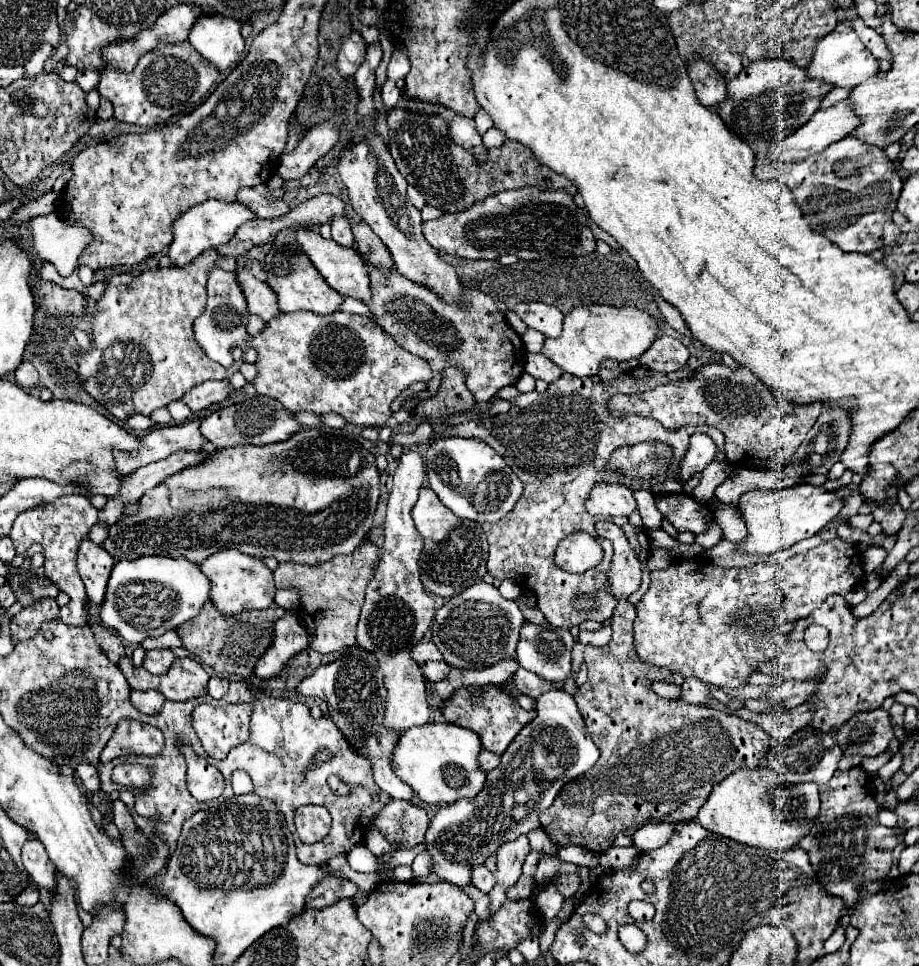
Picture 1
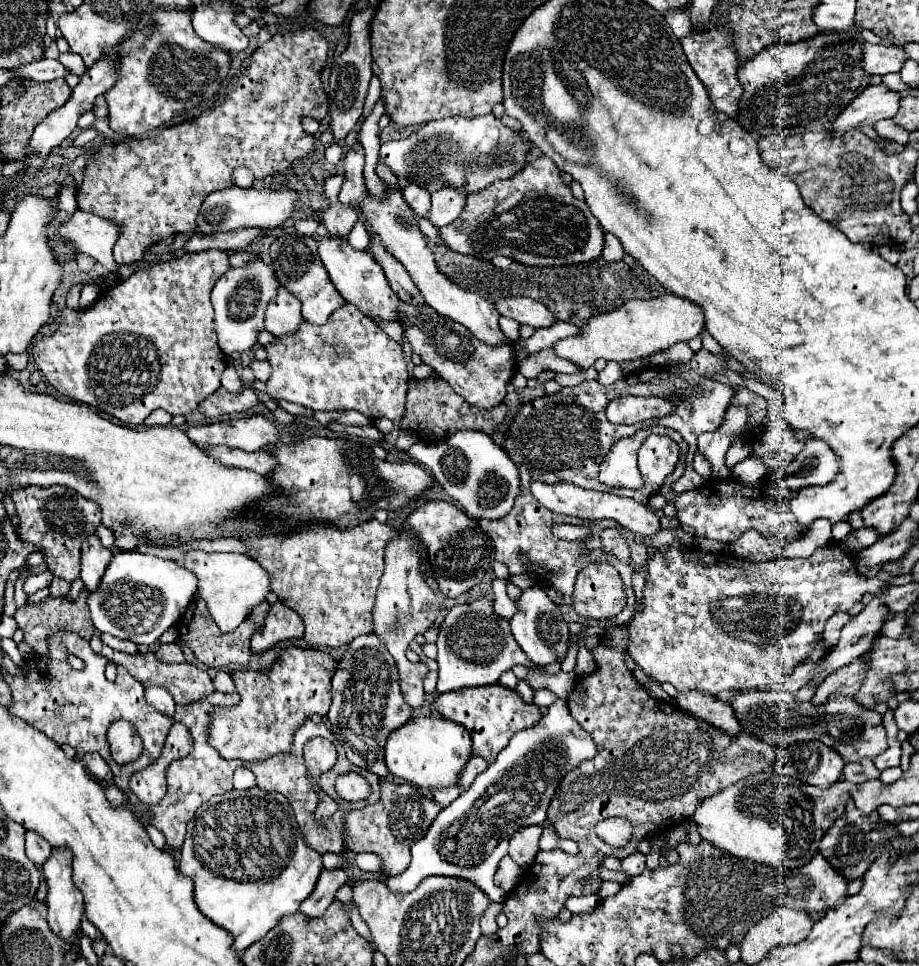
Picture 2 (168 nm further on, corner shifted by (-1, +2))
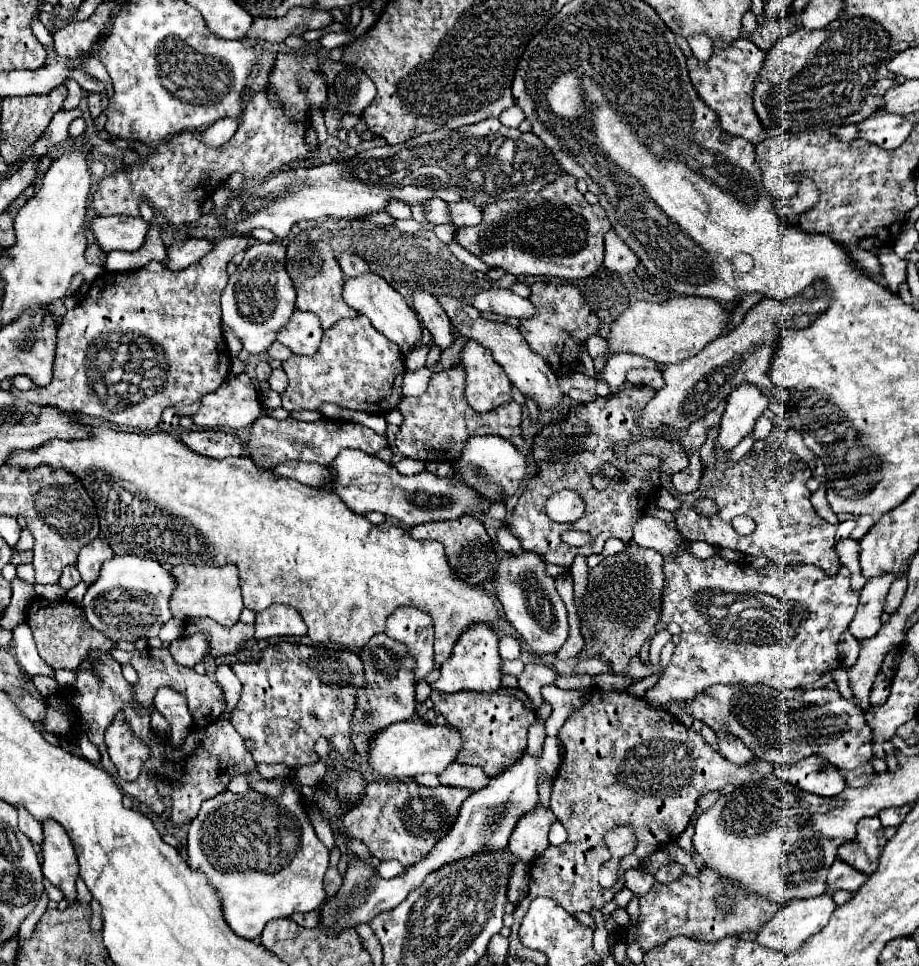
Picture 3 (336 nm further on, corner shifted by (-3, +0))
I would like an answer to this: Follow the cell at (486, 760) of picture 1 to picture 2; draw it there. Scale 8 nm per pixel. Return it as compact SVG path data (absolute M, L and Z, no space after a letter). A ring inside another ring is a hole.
M470 758L468 760L468 764L464 766L464 770L460 772L460 778L458 778L458 786L462 786L462 788L468 788L470 784L472 784L472 780L482 772L482 770L486 770L488 768L488 764L482 760L482 758Z

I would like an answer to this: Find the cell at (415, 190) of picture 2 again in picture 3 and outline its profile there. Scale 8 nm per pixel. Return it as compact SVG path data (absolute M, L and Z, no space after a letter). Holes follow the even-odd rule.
M430 198L426 200L424 204L424 216L430 224L448 224L450 222L450 216L448 216L448 208L446 208L446 202L444 200L438 200L438 198Z

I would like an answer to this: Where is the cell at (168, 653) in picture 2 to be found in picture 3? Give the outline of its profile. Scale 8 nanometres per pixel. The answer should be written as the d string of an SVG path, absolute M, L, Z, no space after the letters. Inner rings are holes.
M202 634L184 636L180 640L174 640L170 644L170 654L180 666L194 666L196 662L204 660L208 656L208 642Z

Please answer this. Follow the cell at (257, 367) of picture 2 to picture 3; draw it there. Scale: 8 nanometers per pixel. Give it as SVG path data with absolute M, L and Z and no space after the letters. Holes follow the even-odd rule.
M280 368L278 370L272 370L272 374L268 378L268 384L270 384L272 390L276 390L276 392L282 394L286 390L286 374Z

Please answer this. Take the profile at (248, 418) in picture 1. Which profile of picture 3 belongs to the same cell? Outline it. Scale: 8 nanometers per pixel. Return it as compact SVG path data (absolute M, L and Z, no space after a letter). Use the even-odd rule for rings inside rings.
M186 430L180 440L194 452L210 458L228 458L242 456L246 446L234 434L226 434L220 430Z

